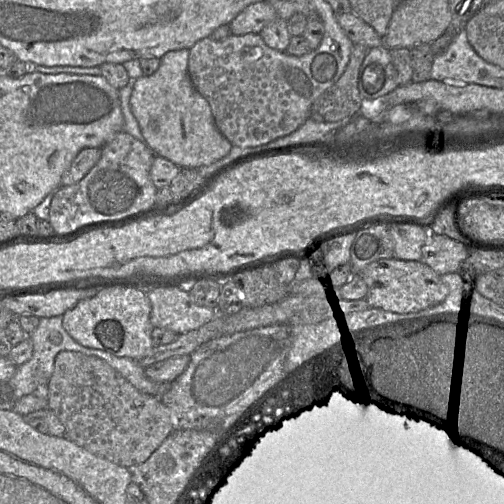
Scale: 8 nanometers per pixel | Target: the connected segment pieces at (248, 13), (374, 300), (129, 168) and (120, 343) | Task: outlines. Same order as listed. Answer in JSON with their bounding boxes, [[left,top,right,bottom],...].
[[229,1,280,35],[361,259,449,314],[48,130,157,235],[62,286,154,359]]

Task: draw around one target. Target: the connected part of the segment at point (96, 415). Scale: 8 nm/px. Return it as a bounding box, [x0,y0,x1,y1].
[46,351,175,468]

